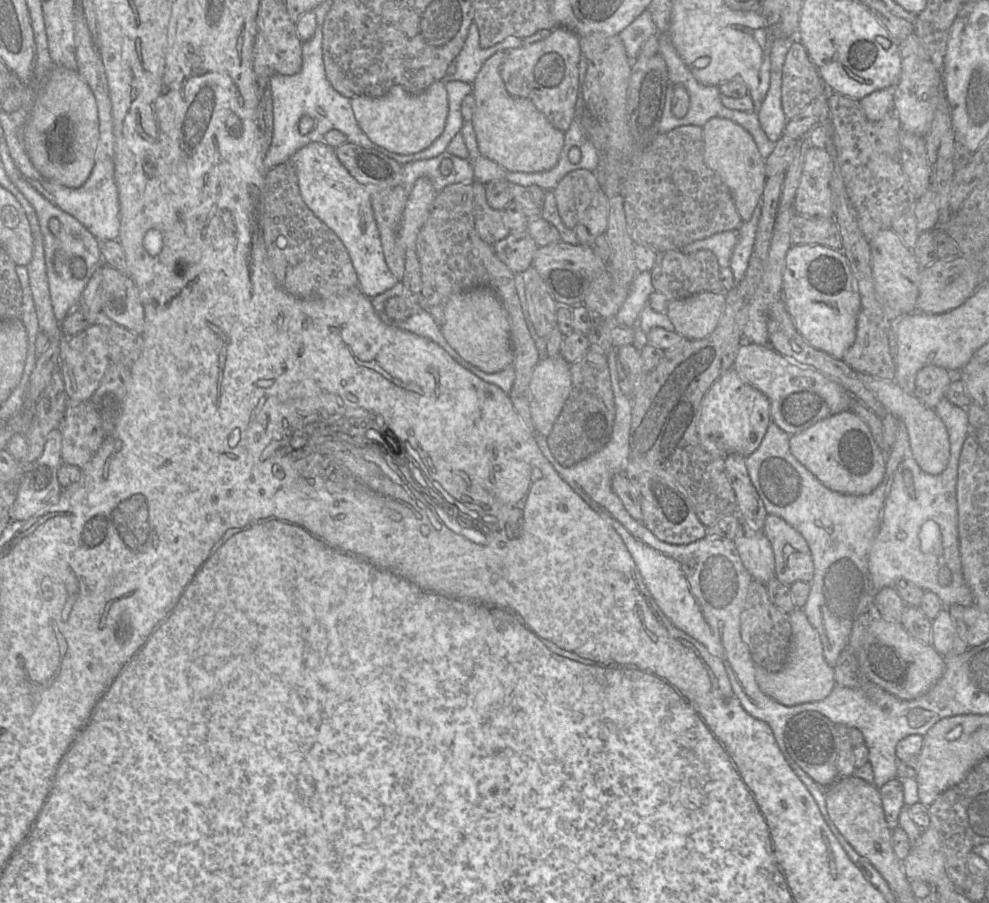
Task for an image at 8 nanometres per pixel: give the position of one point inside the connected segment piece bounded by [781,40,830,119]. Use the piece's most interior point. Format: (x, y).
(800, 83)

